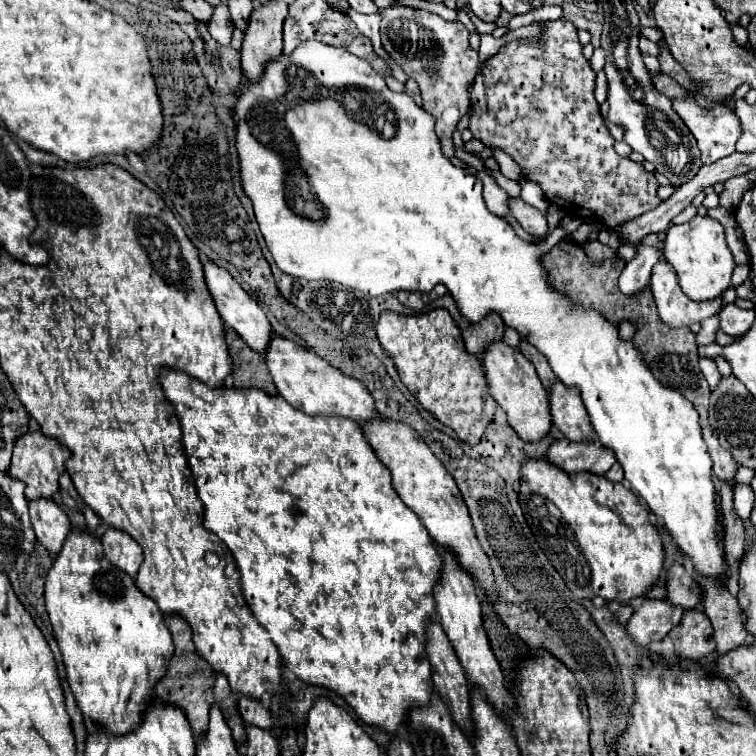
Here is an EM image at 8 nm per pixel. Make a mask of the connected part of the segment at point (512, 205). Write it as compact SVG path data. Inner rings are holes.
M510 197L508 209L510 209L510 215L522 225L522 229L528 231L532 237L546 235L546 231L548 231L546 217L538 209L534 209L532 205L528 205L522 197Z

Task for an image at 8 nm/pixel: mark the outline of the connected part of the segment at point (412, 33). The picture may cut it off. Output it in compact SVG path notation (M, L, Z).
M404 5L382 9L380 15L382 47L408 75L408 79L414 79L418 83L422 107L436 119L436 133L440 137L442 151L446 157L454 157L452 133L458 121L470 109L468 89L478 73L478 51L474 51L468 43L470 31L460 21L444 21L434 13L410 9Z

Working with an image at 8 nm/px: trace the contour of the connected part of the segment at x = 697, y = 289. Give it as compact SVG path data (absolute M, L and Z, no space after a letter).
M696 215L684 225L670 225L666 231L662 253L664 259L672 265L682 291L692 301L714 299L730 287L734 259L732 259L732 251L726 245L724 229L716 219L708 215Z

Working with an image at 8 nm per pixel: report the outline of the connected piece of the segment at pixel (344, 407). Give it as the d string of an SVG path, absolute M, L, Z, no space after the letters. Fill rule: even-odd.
M274 333L272 339L268 341L264 361L270 369L278 395L282 395L294 409L300 409L308 415L316 415L316 413L342 415L342 417L354 419L356 423L370 421L372 417L378 415L374 409L372 395L366 391L366 387L358 379L346 377L336 367L332 367L328 361L324 361L314 351L302 347L296 341L290 341Z

